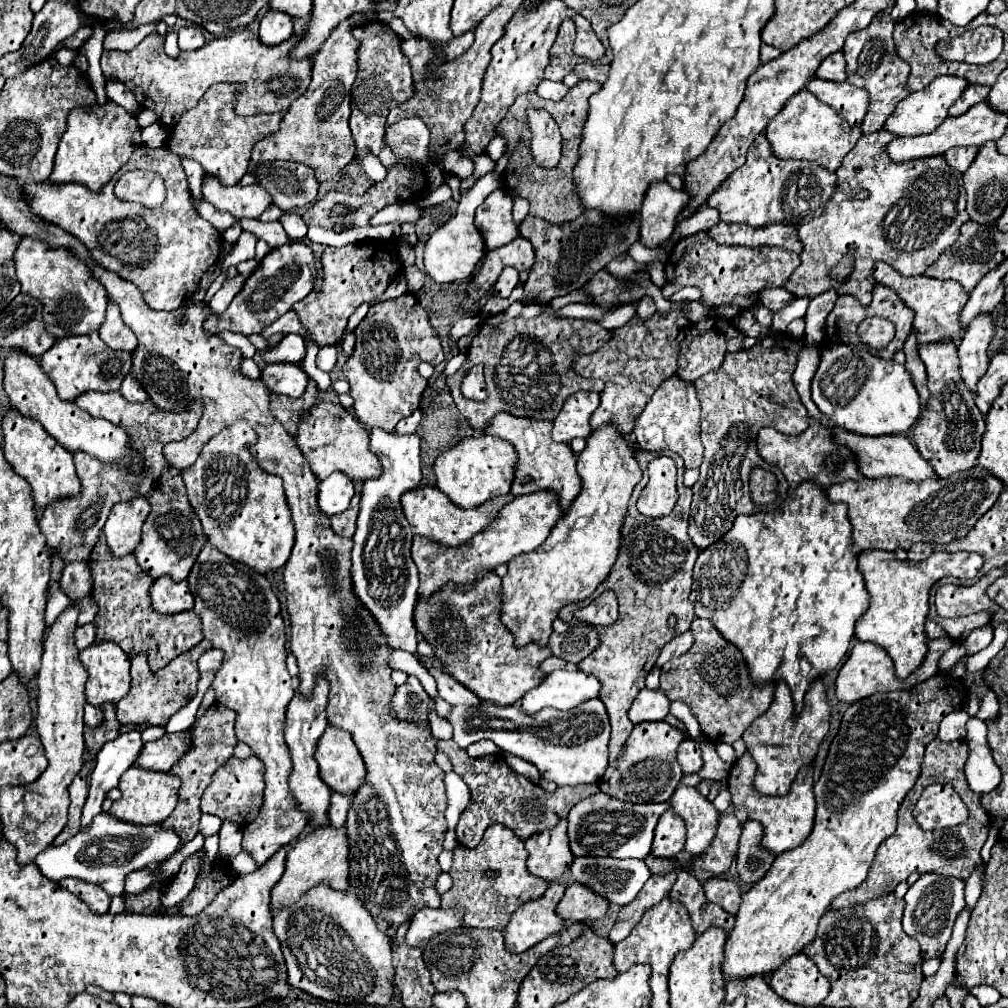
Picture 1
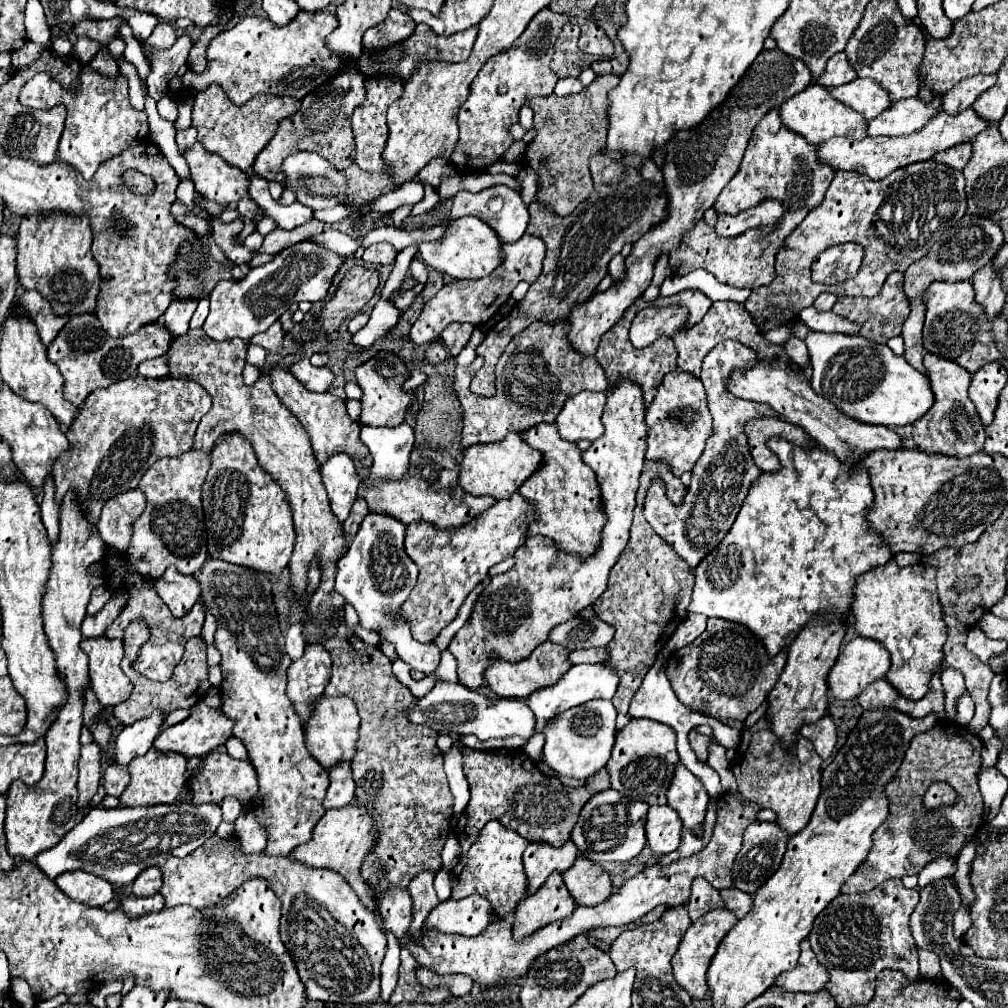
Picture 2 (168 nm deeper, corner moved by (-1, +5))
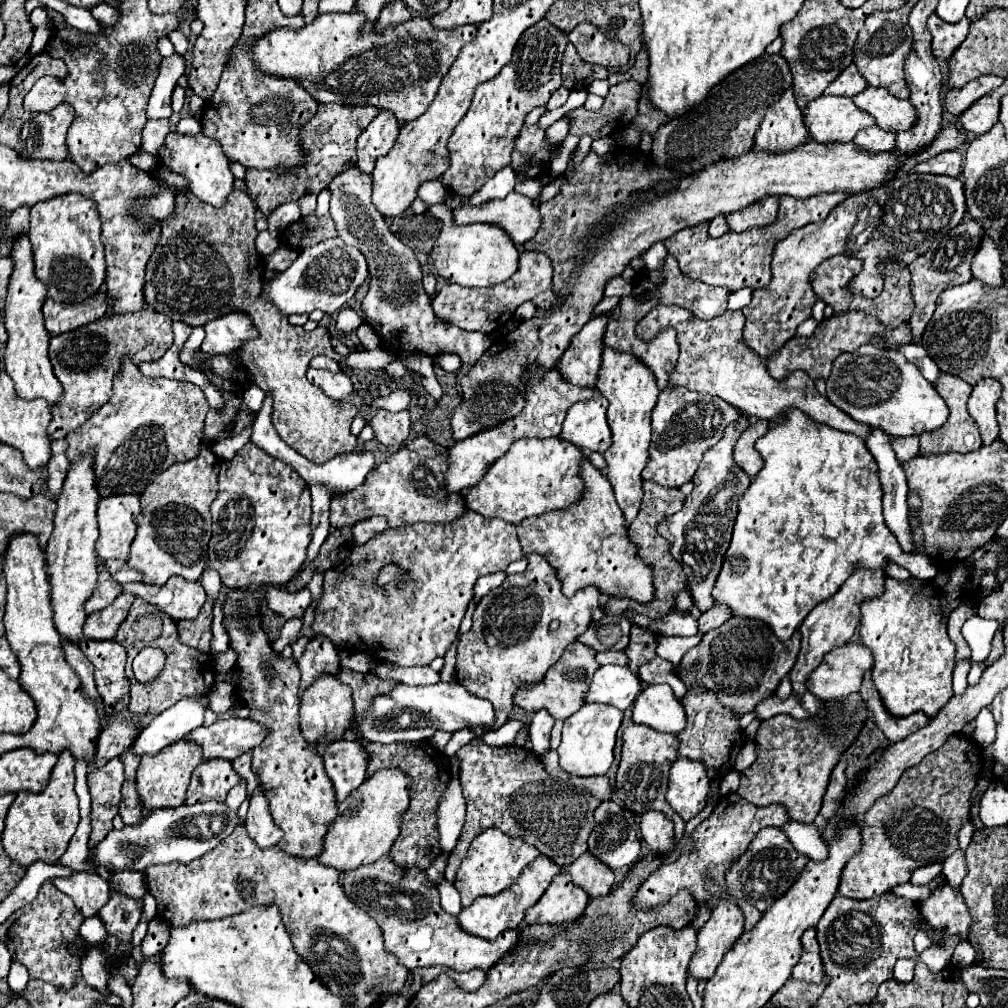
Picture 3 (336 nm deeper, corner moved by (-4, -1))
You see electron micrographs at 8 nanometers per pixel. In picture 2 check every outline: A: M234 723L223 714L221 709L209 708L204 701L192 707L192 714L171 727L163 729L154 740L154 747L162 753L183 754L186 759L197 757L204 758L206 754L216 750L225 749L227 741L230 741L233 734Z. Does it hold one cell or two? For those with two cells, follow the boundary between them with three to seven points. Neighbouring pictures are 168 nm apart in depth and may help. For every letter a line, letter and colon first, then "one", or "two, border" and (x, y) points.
A: one

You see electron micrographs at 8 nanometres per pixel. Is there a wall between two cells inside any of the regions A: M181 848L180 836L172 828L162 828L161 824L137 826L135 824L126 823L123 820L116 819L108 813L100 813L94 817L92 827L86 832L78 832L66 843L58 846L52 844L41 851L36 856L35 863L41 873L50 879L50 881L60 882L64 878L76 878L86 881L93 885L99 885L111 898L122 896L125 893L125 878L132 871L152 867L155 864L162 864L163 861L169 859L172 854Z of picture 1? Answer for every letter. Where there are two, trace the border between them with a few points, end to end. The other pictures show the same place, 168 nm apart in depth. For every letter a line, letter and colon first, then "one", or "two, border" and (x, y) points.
A: one

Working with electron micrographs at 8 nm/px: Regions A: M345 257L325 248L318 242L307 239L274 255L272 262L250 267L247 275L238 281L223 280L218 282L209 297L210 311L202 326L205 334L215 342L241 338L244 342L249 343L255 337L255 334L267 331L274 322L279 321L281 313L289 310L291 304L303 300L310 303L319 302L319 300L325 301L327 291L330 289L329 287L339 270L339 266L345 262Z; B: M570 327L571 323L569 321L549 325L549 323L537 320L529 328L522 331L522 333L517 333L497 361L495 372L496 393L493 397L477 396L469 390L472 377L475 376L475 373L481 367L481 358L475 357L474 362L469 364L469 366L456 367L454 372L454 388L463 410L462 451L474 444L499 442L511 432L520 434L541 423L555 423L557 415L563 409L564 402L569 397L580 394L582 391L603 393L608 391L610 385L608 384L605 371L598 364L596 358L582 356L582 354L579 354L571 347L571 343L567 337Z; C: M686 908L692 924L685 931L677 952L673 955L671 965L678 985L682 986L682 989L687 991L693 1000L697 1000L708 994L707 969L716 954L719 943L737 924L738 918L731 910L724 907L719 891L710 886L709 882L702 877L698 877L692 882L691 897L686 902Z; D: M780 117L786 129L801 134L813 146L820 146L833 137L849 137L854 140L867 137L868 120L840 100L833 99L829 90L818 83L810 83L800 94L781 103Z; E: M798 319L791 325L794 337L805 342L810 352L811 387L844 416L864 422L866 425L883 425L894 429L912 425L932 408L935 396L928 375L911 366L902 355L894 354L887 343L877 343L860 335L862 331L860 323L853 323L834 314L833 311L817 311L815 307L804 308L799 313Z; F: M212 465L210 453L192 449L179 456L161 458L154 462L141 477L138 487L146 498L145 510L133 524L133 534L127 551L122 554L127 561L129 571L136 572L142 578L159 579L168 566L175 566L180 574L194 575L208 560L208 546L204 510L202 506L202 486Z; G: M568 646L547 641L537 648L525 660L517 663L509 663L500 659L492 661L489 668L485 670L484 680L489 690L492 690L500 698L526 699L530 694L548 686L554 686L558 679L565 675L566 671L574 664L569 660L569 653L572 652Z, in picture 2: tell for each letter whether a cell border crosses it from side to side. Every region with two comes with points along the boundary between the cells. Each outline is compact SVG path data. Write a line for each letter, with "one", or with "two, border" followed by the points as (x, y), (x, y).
A: one
B: one
C: two, border (723, 907), (710, 909), (691, 922)
D: one
E: two, border (798, 320), (817, 331), (859, 335)
F: one
G: one

